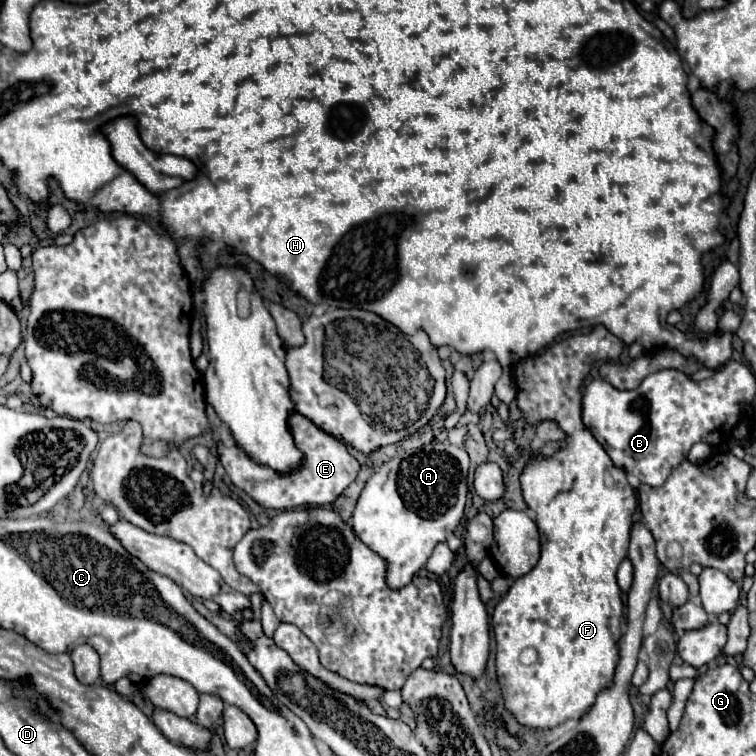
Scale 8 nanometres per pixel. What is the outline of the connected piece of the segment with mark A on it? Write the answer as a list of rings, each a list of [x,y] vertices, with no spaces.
[[[437,443],[421,447],[413,453],[399,453],[391,461],[383,463],[379,471],[365,483],[357,507],[353,511],[353,529],[357,537],[367,543],[375,553],[379,553],[387,563],[387,583],[393,589],[407,585],[415,573],[427,563],[435,545],[445,541],[447,535],[455,531],[463,517],[467,499],[467,469],[469,455],[465,449],[451,443]]]

